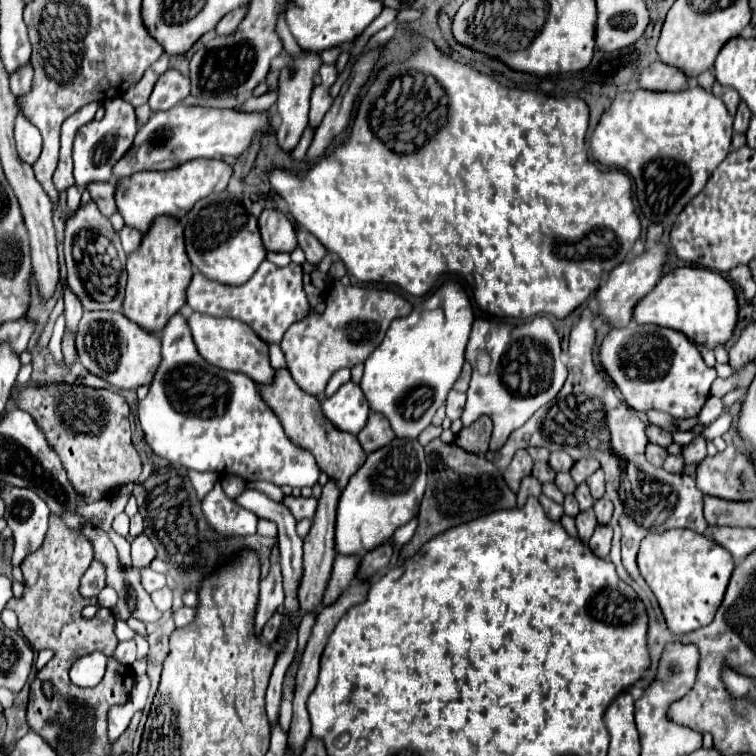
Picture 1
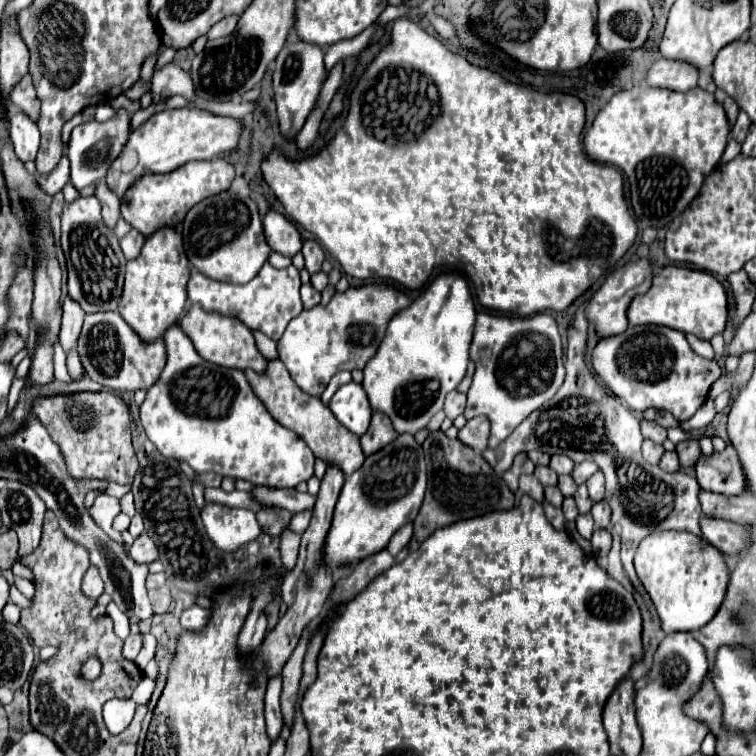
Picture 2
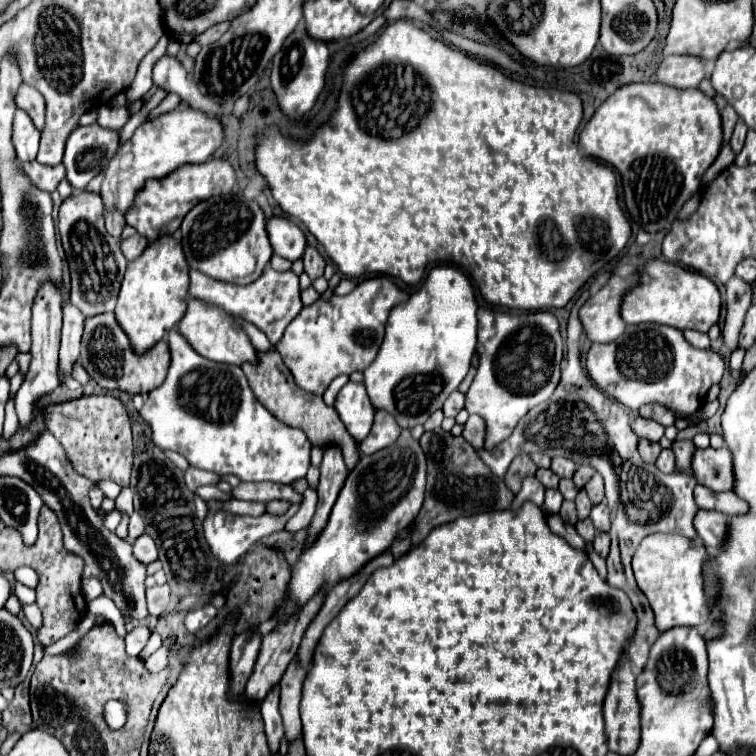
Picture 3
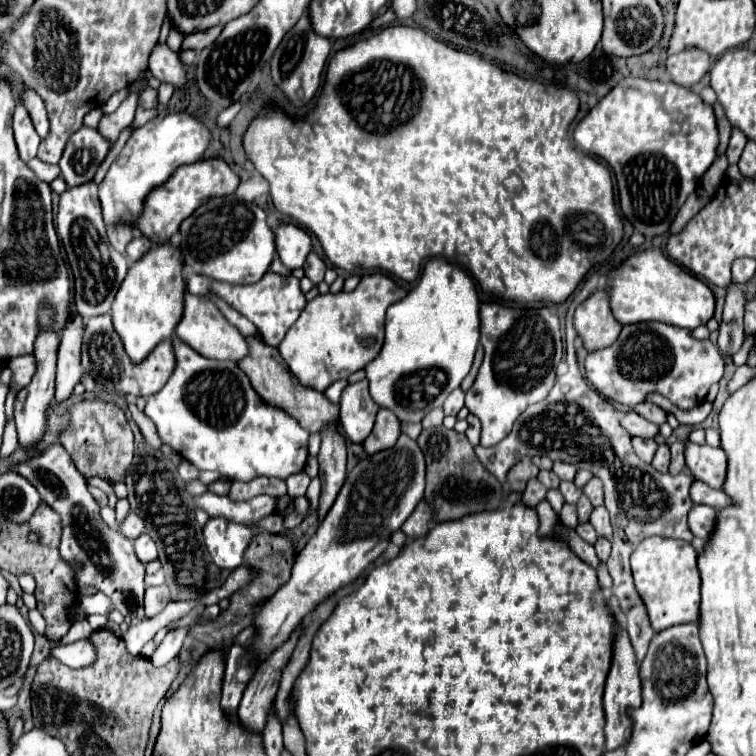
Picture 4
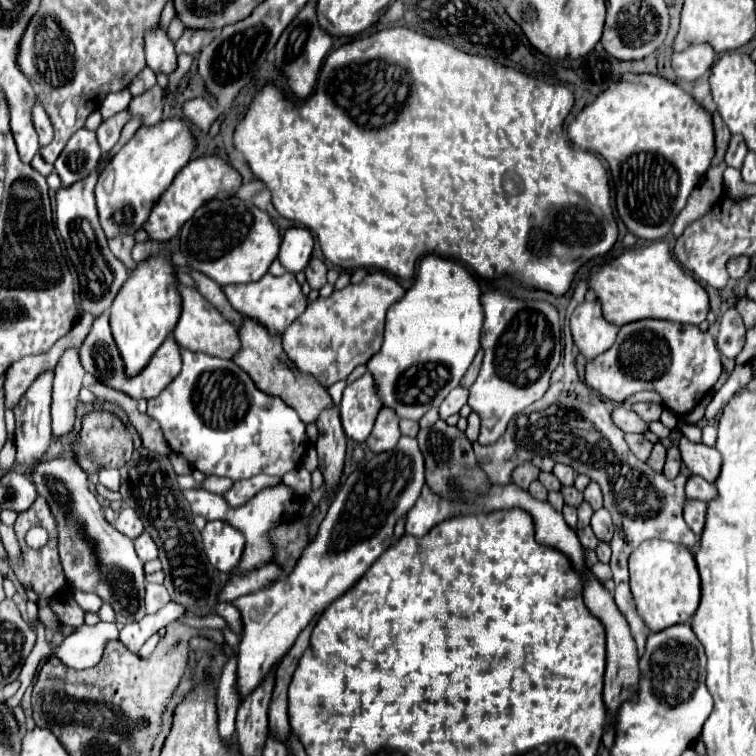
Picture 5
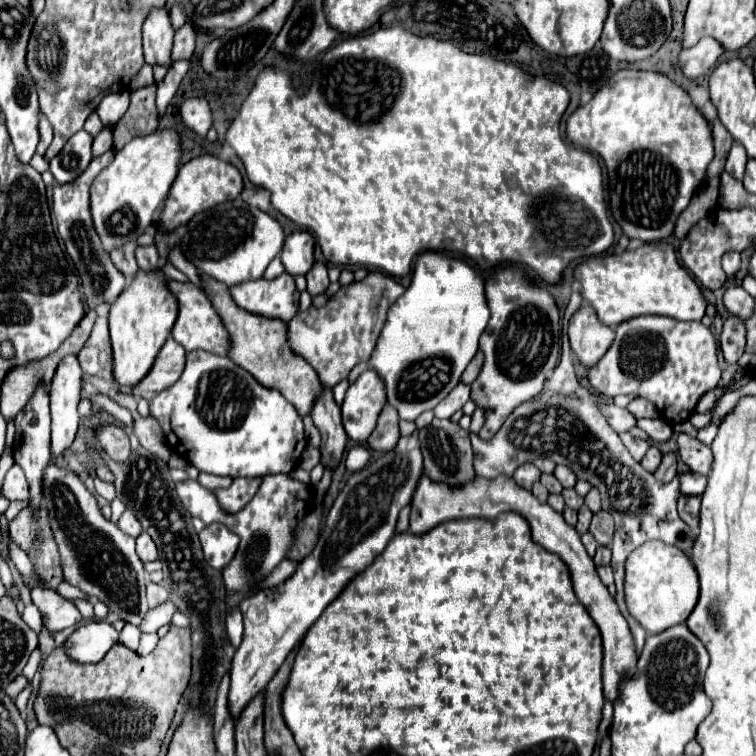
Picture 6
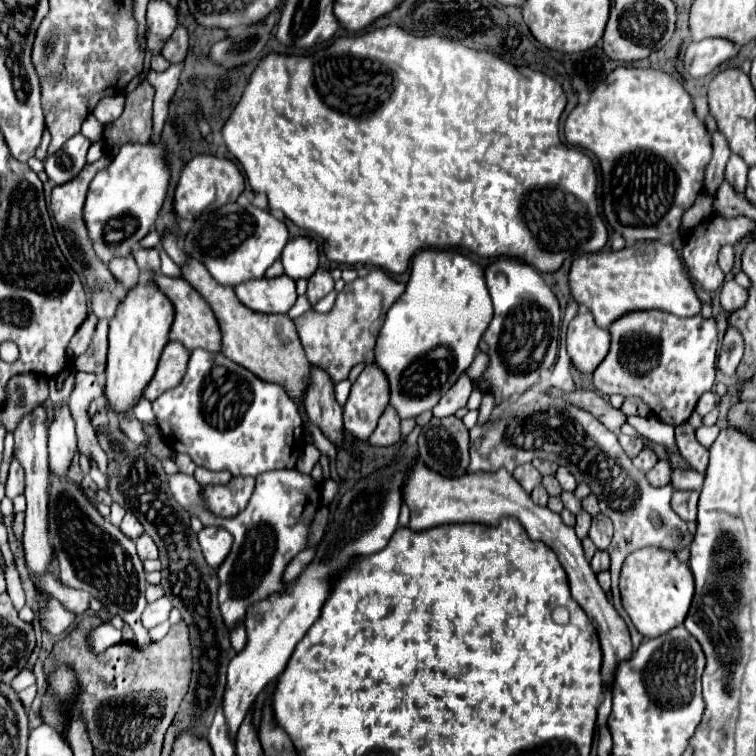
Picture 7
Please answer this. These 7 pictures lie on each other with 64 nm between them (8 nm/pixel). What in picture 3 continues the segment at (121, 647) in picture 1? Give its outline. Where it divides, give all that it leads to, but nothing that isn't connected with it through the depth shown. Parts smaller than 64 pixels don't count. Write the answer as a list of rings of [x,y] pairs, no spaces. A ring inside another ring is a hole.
[[[134,626],[134,630],[128,632],[124,638],[126,640],[126,652],[130,656],[138,656],[140,650],[146,646],[150,634],[152,634],[152,630],[148,626]]]

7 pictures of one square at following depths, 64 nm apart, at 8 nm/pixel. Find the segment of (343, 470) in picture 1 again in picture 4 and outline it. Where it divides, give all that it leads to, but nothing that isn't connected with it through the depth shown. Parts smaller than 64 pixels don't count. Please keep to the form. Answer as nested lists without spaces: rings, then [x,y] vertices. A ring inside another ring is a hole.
[[[260,334],[248,336],[246,342],[248,342],[248,354],[242,360],[238,360],[238,366],[250,378],[254,390],[264,398],[264,402],[272,402],[274,406],[282,406],[308,432],[320,432],[320,428],[324,424],[338,420],[338,404],[332,404],[324,396],[324,392],[318,392],[310,386],[304,386],[296,378],[292,378],[292,372],[290,372],[288,364],[284,364],[284,358],[280,356],[278,348],[266,346]]]

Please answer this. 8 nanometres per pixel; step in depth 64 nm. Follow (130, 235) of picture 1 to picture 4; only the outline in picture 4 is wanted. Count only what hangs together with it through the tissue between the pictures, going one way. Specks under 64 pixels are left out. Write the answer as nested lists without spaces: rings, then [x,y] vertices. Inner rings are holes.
[[[134,238],[134,240],[128,244],[128,248],[126,248],[126,256],[128,256],[132,262],[136,262],[136,260],[140,260],[150,248],[152,248],[152,242],[150,242],[148,238]]]

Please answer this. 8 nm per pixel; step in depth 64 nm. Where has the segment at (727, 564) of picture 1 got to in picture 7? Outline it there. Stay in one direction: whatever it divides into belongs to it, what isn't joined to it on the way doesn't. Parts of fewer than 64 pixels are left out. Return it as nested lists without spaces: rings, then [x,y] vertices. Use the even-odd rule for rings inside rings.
[[[640,548],[632,552],[620,570],[620,598],[634,628],[646,638],[662,636],[680,626],[692,602],[692,572],[682,564],[674,552],[660,548]]]

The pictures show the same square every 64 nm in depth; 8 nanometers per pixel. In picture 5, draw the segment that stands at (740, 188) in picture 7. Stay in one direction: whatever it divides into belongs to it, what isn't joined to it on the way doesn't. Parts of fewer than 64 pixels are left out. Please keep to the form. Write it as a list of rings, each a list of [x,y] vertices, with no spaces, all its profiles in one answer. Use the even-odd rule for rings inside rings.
[[[732,136],[728,152],[726,152],[726,164],[736,168],[736,170],[740,170],[742,164],[744,164],[746,154],[748,154],[748,148],[746,148],[744,140],[740,140],[740,136]]]

